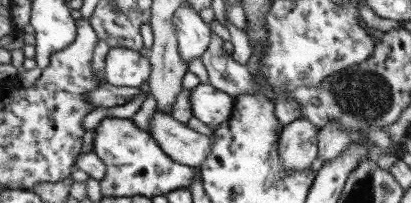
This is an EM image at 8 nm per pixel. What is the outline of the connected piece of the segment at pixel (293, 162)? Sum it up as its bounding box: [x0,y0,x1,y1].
[276,118,318,174]

